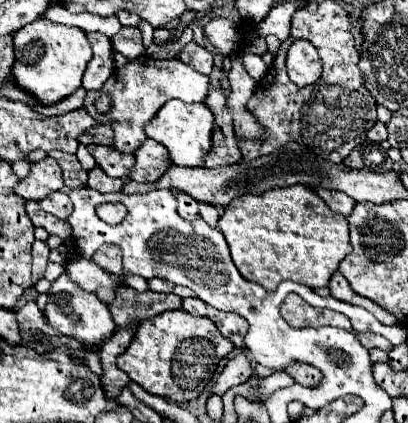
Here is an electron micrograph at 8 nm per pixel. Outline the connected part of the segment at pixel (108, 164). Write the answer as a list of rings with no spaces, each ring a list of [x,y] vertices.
[[[89,145],[89,153],[95,157],[97,165],[107,173],[109,177],[121,177],[127,179],[127,171],[135,163],[133,155],[119,153],[115,147],[105,147],[105,145]]]

